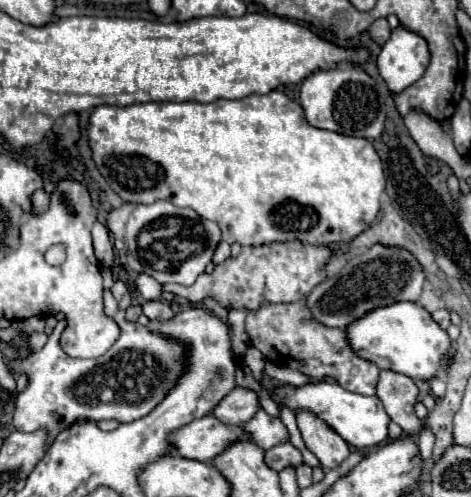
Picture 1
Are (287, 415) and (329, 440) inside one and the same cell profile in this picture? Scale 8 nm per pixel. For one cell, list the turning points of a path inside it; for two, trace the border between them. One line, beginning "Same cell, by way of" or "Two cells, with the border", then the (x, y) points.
Two cells, with the border (296, 412), (295, 417), (297, 427), (299, 428), (300, 434), (302, 435), (304, 446)

